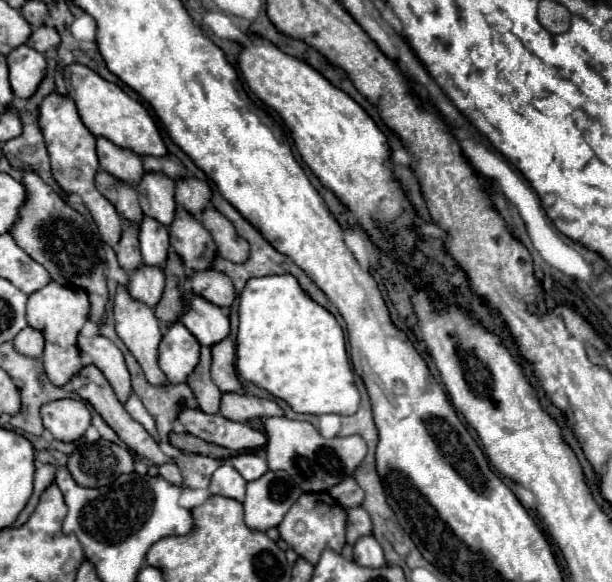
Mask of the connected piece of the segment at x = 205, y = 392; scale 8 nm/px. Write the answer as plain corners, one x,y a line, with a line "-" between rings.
204,346
200,350
200,362
198,362
198,366
188,376
188,386
192,388
192,392
194,392
196,400
198,400
200,410
206,412
206,414
216,414
220,410
222,392
214,386
214,382
210,378
210,362
212,362
210,348

